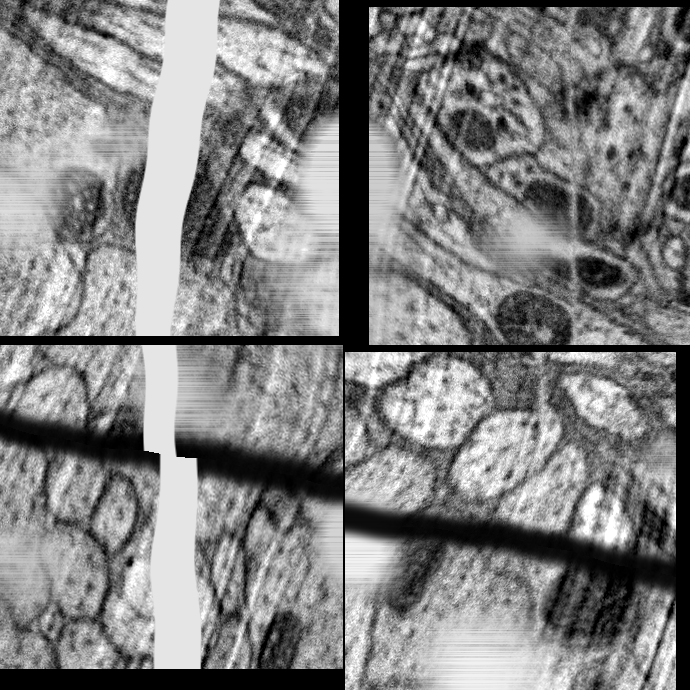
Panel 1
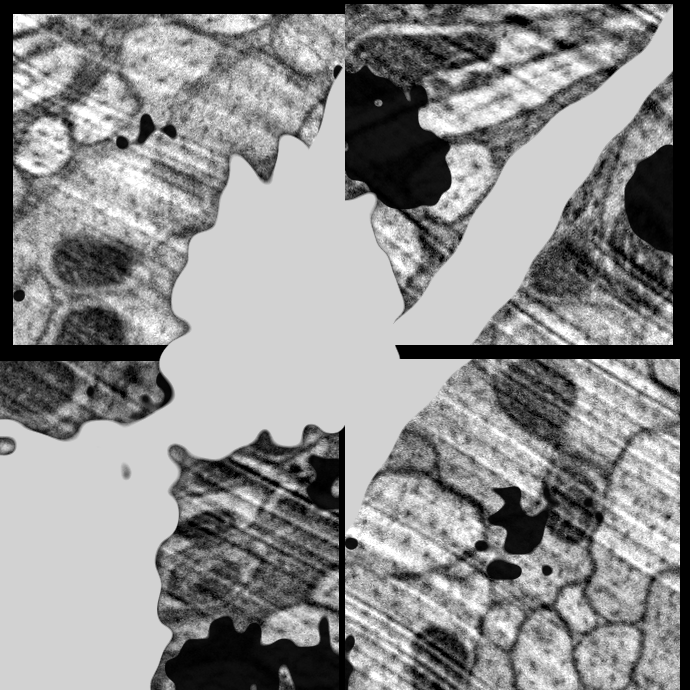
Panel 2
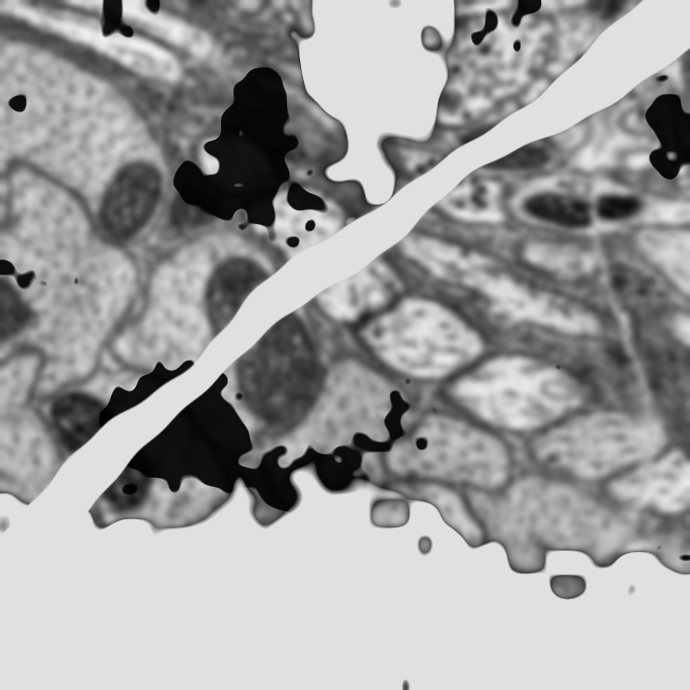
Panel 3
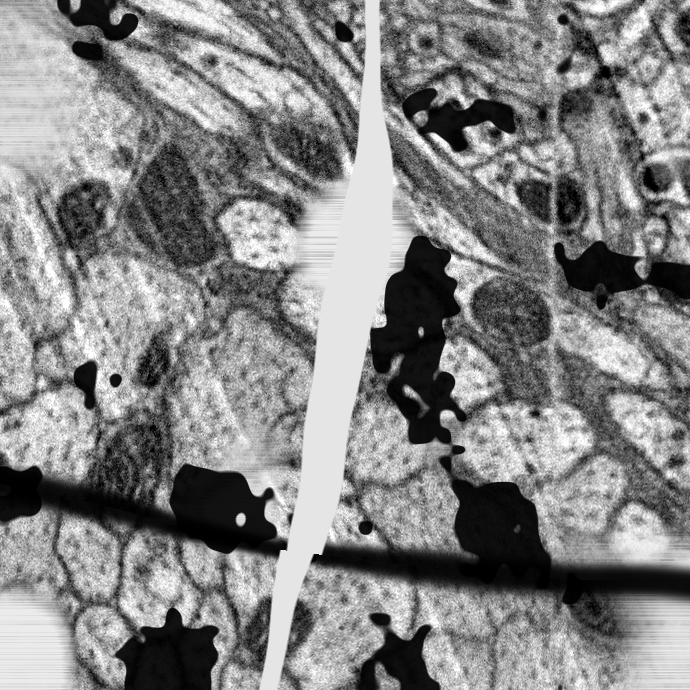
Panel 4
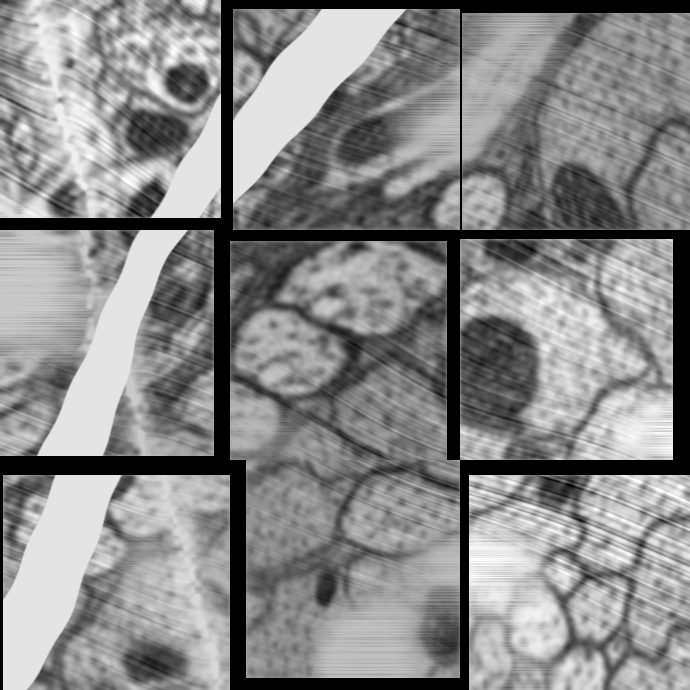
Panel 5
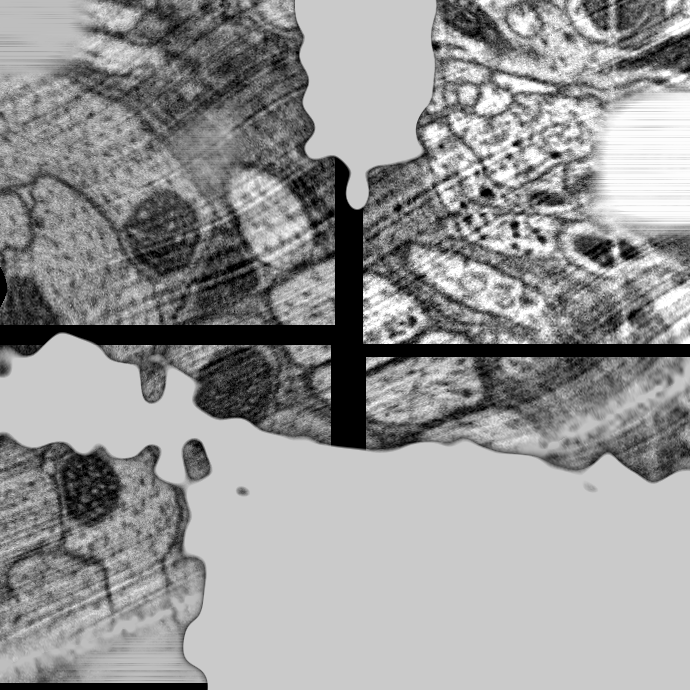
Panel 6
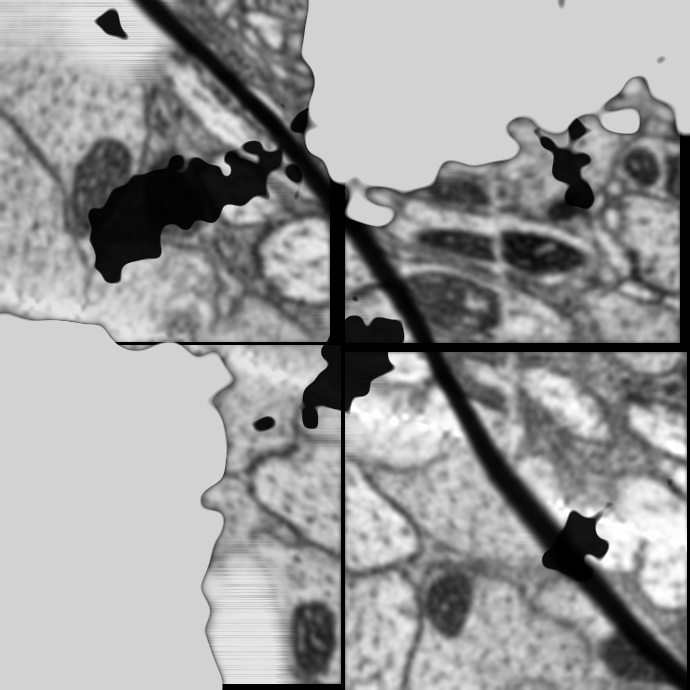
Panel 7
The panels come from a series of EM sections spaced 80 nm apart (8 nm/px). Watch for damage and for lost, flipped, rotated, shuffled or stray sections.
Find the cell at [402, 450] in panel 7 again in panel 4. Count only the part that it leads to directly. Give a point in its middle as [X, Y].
[379, 444]

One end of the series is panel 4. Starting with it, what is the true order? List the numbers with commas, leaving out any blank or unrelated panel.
4, 1, 7, 2, 5, 3, 6

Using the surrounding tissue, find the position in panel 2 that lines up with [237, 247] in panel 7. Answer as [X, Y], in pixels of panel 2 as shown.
[431, 248]

